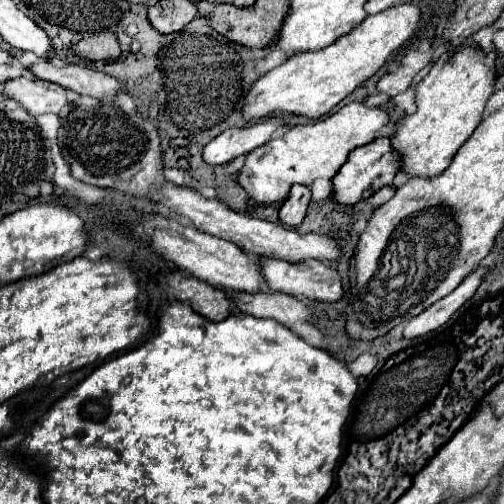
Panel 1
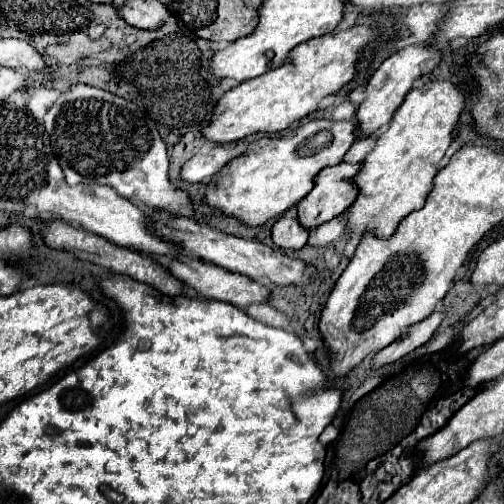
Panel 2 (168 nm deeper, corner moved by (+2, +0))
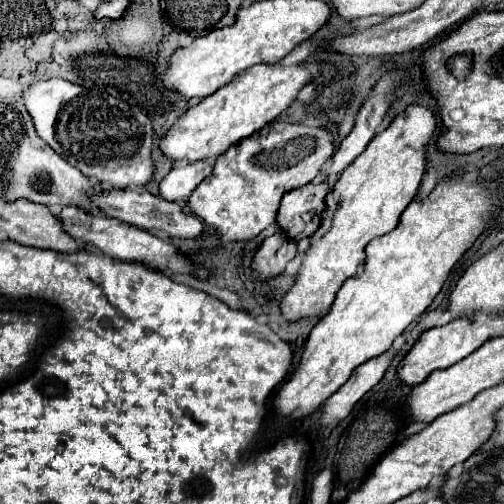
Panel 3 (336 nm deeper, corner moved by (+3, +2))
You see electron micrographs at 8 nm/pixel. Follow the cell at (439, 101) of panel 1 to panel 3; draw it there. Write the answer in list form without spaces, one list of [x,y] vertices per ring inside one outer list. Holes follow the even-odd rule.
[[[412,104],[340,174],[324,200],[320,228],[310,236],[310,246],[298,276],[280,302],[280,312],[286,322],[300,322],[310,316],[322,318],[328,314],[342,282],[356,276],[358,266],[366,260],[366,244],[398,226],[402,212],[420,188],[424,176],[424,150],[434,128],[436,116],[430,108]]]

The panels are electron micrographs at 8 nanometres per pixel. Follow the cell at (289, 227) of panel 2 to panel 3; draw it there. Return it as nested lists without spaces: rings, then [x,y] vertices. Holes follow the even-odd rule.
[[[280,232],[266,238],[252,258],[252,278],[266,282],[280,276],[286,264],[296,256],[296,242],[286,240]]]

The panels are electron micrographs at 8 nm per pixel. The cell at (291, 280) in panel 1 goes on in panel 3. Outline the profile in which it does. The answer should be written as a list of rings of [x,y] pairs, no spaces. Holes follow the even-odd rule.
[[[112,188],[102,194],[90,194],[90,200],[106,216],[118,218],[118,220],[138,226],[142,230],[158,230],[158,232],[168,234],[170,238],[198,238],[202,234],[202,224],[192,214],[186,214],[180,204],[162,200],[160,196],[152,196],[146,190],[130,190],[130,188],[114,190]]]

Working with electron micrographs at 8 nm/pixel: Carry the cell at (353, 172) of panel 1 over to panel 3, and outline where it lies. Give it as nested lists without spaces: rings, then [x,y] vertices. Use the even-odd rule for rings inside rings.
[[[306,184],[304,188],[284,194],[276,214],[278,230],[294,242],[312,236],[320,224],[318,214],[324,210],[328,190],[332,190],[332,184]]]

